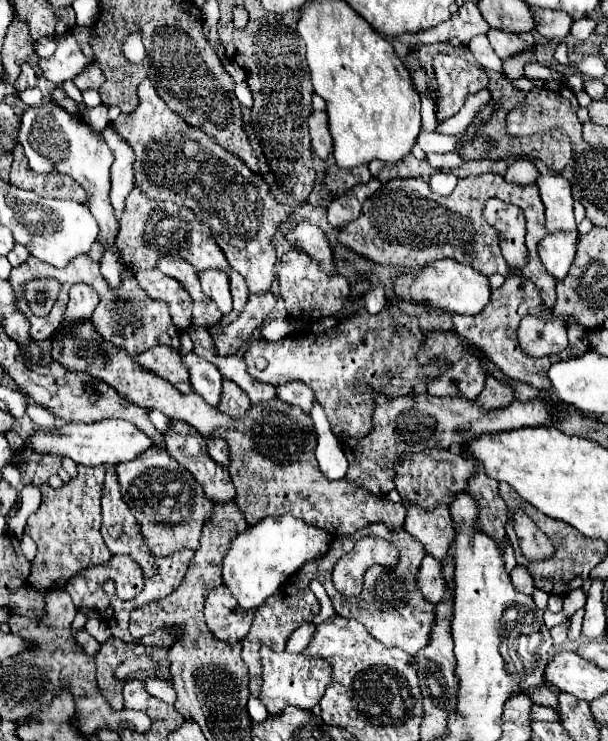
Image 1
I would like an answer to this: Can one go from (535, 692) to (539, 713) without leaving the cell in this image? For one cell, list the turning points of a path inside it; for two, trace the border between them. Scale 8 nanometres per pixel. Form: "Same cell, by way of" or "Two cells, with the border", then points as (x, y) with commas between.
Two cells, with the border (533, 704), (554, 708), (556, 710), (556, 713), (560, 716)

